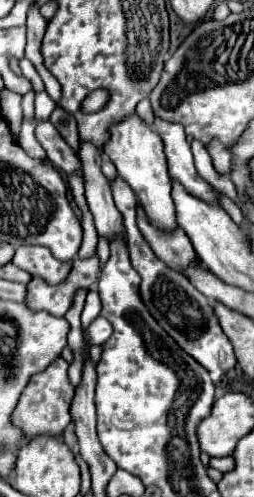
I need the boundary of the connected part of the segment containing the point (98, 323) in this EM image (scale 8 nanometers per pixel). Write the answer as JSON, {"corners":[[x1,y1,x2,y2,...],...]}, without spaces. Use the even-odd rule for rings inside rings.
{"corners":[[98,316,86,330,84,330,84,338,90,342,90,344,104,344,112,334,112,328,110,328,110,322,102,316]]}

